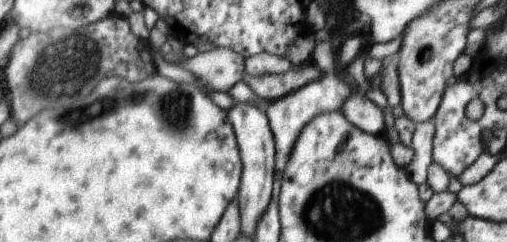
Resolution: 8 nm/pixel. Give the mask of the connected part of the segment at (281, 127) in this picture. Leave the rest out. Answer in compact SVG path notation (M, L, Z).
M337 74L324 75L317 80L303 84L299 89L287 93L285 97L277 99L277 101L270 101L265 105L265 115L267 116L269 127L272 133L275 149L274 171L275 177L281 180L283 169L287 165L291 147L297 139L297 135L301 133L301 129L317 115L321 113L329 113L331 111L339 112L343 101L351 95L351 85L345 83Z

